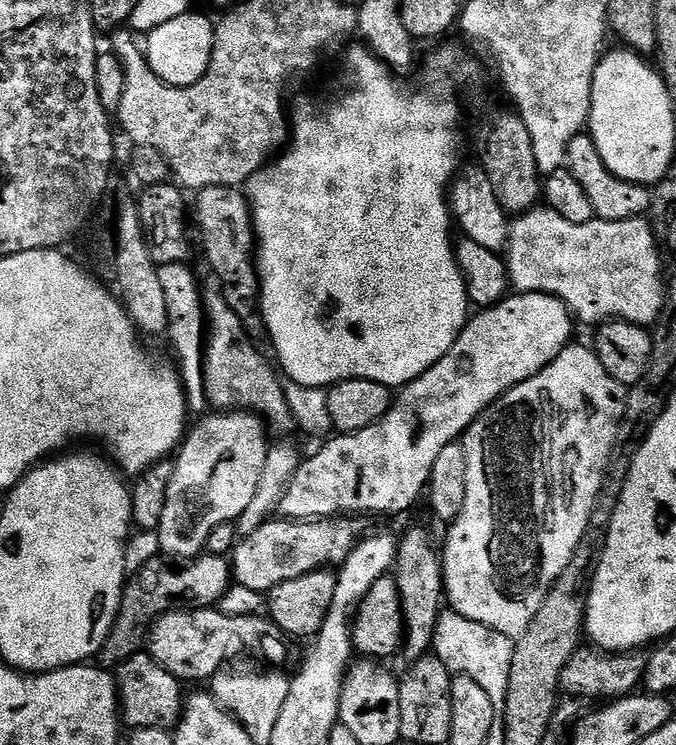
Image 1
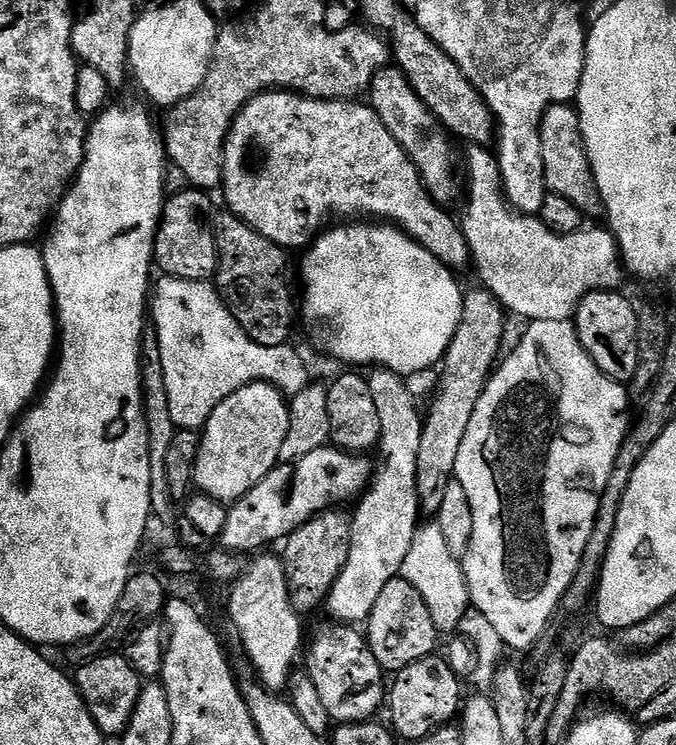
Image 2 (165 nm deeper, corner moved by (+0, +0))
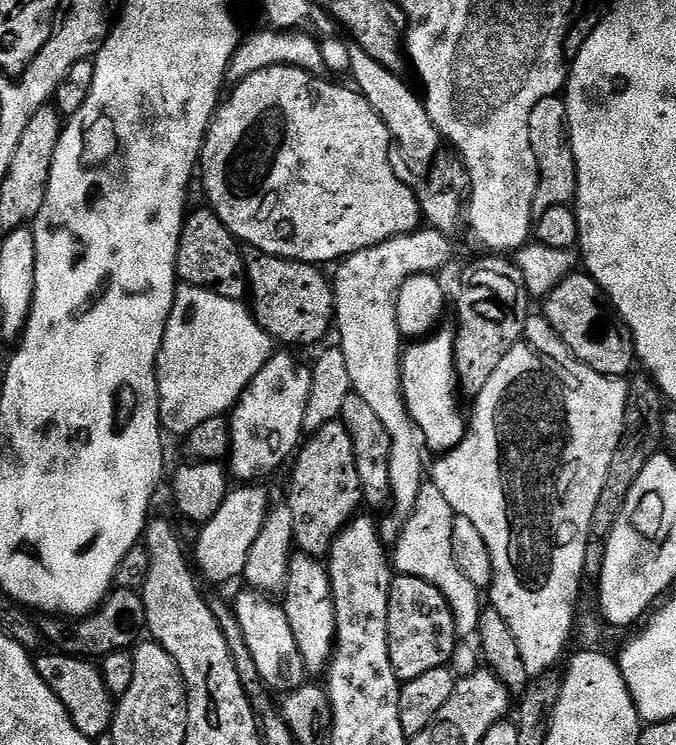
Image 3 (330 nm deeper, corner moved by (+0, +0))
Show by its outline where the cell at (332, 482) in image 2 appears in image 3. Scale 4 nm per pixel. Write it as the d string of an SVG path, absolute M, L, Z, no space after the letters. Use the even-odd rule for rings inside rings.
M264 486L236 487L229 491L218 512L199 529L201 530L200 537L196 540L195 567L199 575L203 579L205 576L212 584L228 584L235 576L236 579L243 577L250 546L254 546L258 534L262 534L264 519L270 511L268 492L260 488Z

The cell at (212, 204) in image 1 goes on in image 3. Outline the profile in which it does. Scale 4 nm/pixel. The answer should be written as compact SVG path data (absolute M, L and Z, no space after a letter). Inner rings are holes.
M255 250L247 253L244 265L248 271L248 291L250 293L250 311L256 317L258 326L262 326L265 334L277 345L287 346L292 350L300 350L303 344L316 344L327 332L334 328L336 304L332 300L332 286L329 277L324 277L315 264L287 260L281 256L271 256Z

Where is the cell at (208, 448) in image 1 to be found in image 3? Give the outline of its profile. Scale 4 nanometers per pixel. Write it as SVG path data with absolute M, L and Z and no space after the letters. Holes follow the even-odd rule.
M288 350L273 354L266 366L258 370L258 374L240 395L236 407L230 413L232 445L226 457L226 464L231 475L240 479L237 481L263 481L260 479L270 475L275 468L282 467L284 463L285 467L302 443L312 369L296 356L299 355Z

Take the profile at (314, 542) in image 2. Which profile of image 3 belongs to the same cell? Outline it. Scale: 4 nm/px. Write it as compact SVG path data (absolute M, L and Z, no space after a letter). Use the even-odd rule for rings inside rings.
M335 420L311 433L295 453L291 468L292 481L288 484L286 503L294 518L295 547L306 556L327 557L340 531L364 504L358 466L354 466L354 442L350 442L344 423Z

